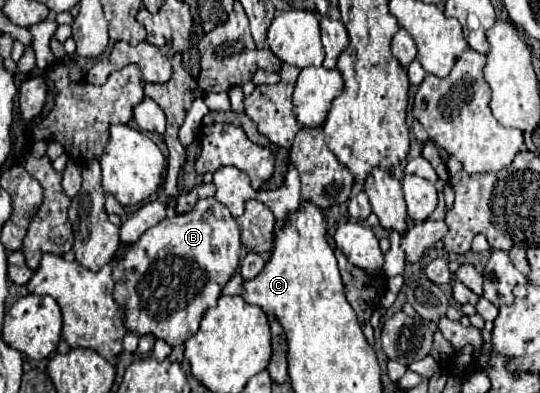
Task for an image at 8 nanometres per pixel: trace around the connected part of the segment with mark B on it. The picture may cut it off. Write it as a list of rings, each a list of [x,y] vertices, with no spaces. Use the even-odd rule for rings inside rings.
[[[215,197],[201,199],[193,211],[177,215],[175,219],[163,219],[147,229],[139,241],[129,245],[113,269],[113,297],[115,303],[125,309],[125,329],[139,337],[155,335],[171,347],[183,345],[197,333],[205,309],[217,305],[223,287],[237,271],[239,257],[239,225],[229,209]],[[169,259],[175,261],[169,263],[171,271],[185,269],[185,273],[163,273],[159,265]]]

